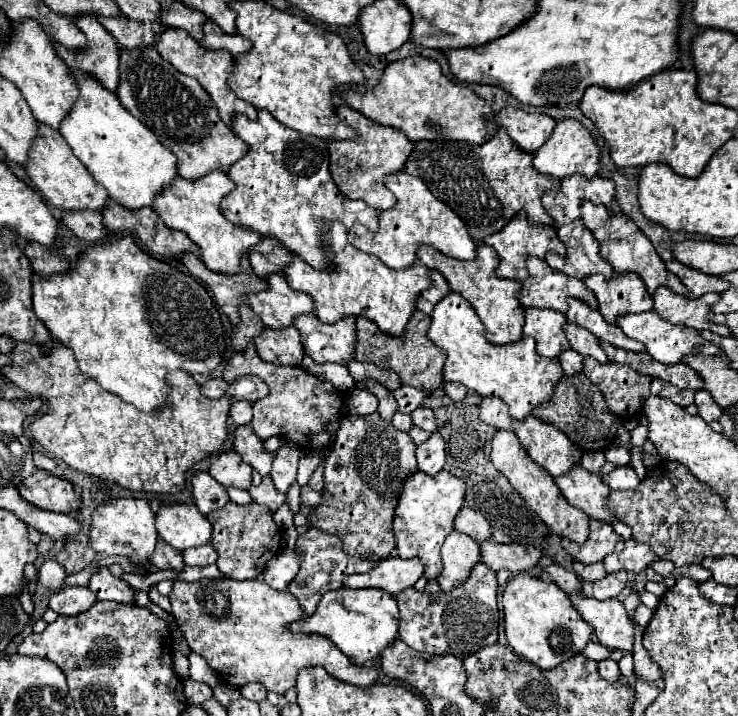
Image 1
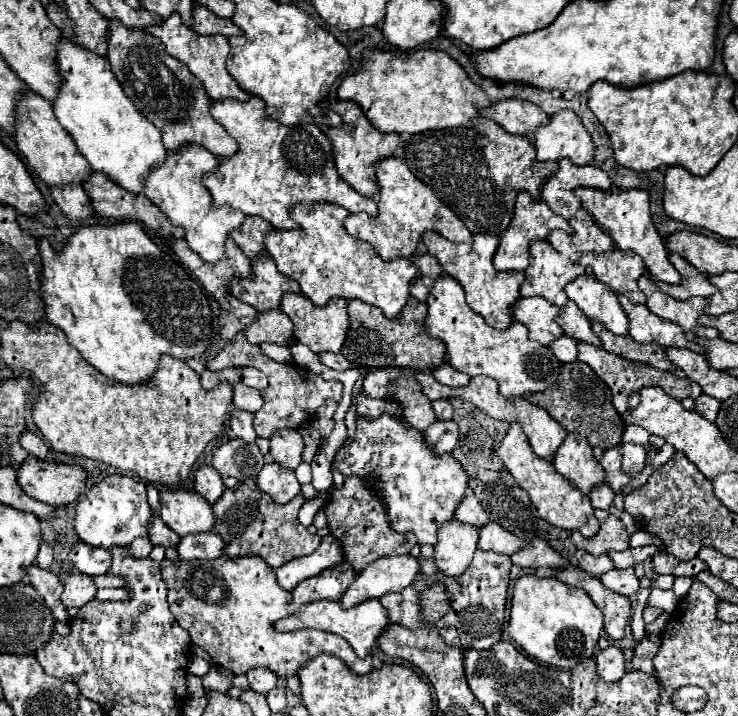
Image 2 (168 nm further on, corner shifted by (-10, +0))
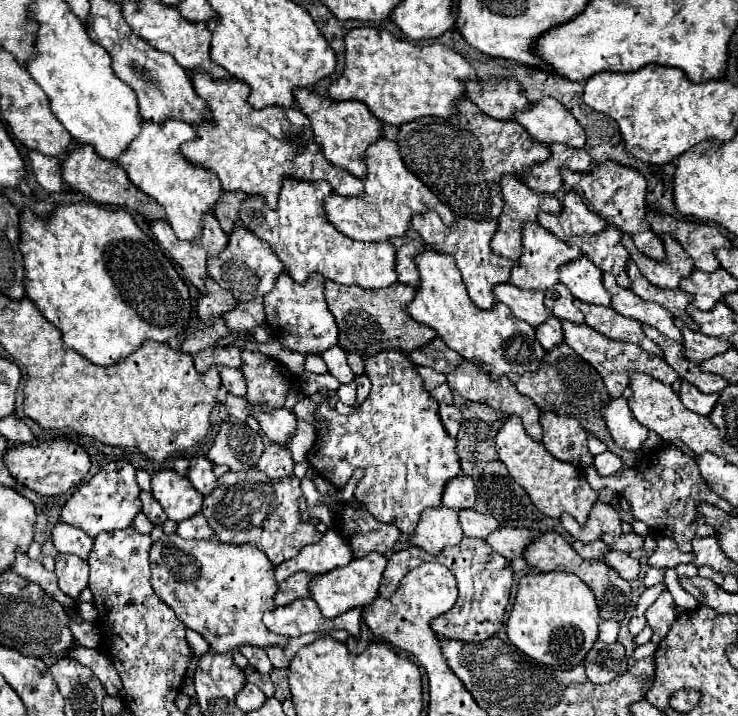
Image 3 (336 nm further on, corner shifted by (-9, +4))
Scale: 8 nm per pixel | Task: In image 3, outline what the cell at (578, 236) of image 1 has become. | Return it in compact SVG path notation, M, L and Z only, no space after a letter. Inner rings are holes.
M569 192L563 200L563 212L559 216L539 214L537 222L561 240L571 236L595 236L607 228L607 222L591 212L577 192Z

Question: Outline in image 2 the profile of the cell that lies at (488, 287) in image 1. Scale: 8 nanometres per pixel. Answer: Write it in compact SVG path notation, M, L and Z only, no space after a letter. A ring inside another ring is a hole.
M424 232L422 234L422 242L426 244L428 252L432 256L436 256L436 260L440 262L442 270L450 276L454 276L464 292L466 292L466 302L472 306L474 312L478 312L490 326L494 328L508 328L512 322L512 304L516 302L516 298L520 298L520 280L524 278L520 272L498 272L492 264L492 256L498 248L498 236L496 234L474 234L472 244L454 244L450 240L446 240L442 234L438 232Z

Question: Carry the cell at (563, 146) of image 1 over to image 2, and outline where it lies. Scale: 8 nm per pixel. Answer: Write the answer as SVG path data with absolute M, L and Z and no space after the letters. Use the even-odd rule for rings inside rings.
M560 110L550 116L550 122L536 128L534 146L540 162L570 158L574 164L590 164L594 144L574 114L574 110Z

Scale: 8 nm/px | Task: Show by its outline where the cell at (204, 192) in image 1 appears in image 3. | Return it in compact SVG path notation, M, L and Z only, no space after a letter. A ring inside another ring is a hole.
M167 120L165 124L143 122L143 130L139 132L139 136L117 160L121 168L127 172L129 180L165 208L169 224L179 236L179 240L195 240L203 234L201 232L203 216L213 214L223 194L219 178L213 172L197 168L185 160L181 144L189 140L195 140L195 128L187 122L181 120Z

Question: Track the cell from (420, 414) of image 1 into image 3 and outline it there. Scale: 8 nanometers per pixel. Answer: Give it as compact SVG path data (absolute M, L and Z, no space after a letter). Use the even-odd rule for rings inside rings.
M447 384L437 386L437 388L431 392L431 396L433 396L433 400L437 400L439 404L441 404L441 402L443 402L443 404L451 404L451 402L453 402L453 398L451 398L451 390L449 390Z

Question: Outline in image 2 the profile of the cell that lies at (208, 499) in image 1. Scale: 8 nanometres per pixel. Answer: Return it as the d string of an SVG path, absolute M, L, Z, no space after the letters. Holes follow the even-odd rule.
M202 466L194 474L194 490L202 494L210 504L214 504L218 496L224 492L224 482L212 466Z

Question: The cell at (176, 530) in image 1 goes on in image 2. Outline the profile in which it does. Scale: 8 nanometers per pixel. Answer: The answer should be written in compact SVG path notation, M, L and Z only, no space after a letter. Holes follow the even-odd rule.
M162 490L160 492L160 518L178 536L208 532L214 528L214 516L210 504L190 490Z

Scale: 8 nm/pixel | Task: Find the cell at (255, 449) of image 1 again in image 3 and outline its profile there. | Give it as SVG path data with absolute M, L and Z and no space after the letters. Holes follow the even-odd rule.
M227 394L227 400L225 400L225 406L227 406L227 412L229 416L245 422L247 416L249 416L249 404L245 398L239 398L239 396L233 396L233 394Z

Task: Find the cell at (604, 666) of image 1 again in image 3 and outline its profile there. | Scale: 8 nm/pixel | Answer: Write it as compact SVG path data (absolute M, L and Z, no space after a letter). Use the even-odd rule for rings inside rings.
M595 642L583 660L587 678L593 684L605 684L627 672L627 656L619 642Z

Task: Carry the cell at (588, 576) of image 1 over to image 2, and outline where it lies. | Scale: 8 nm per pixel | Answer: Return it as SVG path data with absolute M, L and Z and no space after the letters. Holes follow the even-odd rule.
M578 550L578 552L576 552L576 560L578 560L578 566L580 566L582 570L590 572L592 576L600 576L600 574L604 574L604 572L608 572L608 570L614 568L612 560L610 560L606 554L592 556L592 554L584 552L584 550Z

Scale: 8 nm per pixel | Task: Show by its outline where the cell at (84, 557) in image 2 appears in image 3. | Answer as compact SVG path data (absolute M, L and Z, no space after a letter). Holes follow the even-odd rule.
M59 522L53 528L53 544L59 550L59 554L75 554L83 560L87 560L93 548L93 540L87 534L83 534L83 530L63 522Z

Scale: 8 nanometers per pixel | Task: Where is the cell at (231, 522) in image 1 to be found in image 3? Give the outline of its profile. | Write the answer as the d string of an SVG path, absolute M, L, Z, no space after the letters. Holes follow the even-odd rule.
M257 468L247 472L227 472L219 478L217 488L205 496L201 514L207 518L215 536L225 544L255 544L267 554L267 558L277 566L283 560L299 554L307 544L315 544L323 534L305 524L299 516L299 500L303 492L295 476L285 480L271 480Z

